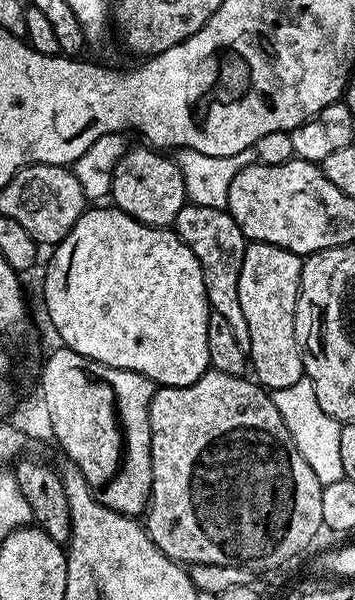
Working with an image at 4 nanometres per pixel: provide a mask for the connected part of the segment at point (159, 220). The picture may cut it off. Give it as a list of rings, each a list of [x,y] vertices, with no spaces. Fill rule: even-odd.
[[[147,145],[142,146],[132,146],[123,154],[121,161],[117,161],[117,169],[113,169],[111,178],[110,202],[145,225],[170,228],[177,213],[181,213],[189,201],[185,177],[178,162],[172,156],[171,159],[167,156],[170,154]]]

